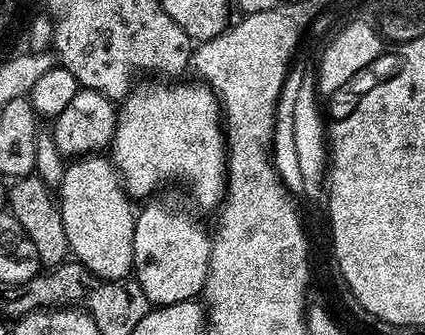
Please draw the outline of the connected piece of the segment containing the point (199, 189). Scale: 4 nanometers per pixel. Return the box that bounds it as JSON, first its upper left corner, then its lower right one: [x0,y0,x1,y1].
[111,83,227,210]

